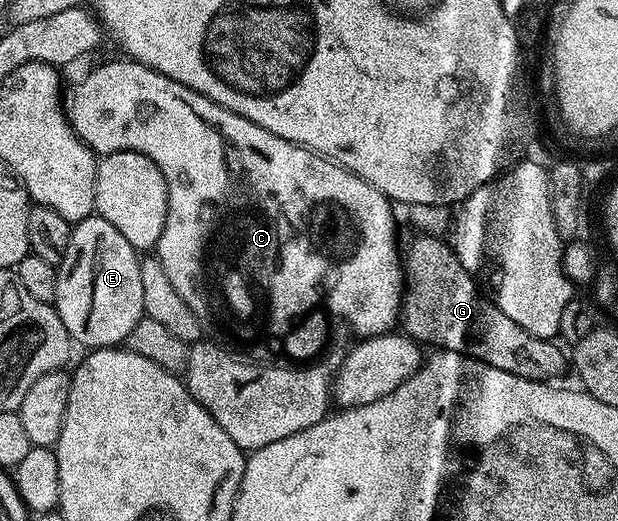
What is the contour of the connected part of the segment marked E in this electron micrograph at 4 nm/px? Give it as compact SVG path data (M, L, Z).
M93 213L73 226L70 245L66 245L64 260L59 263L56 273L58 289L54 304L62 325L66 325L69 339L79 346L81 343L84 349L115 347L127 340L134 325L145 318L140 260L141 256L130 245L130 241L126 241L126 237L122 237L122 233L118 233L118 229L114 229L114 225L110 225L110 221L106 221L101 215Z

